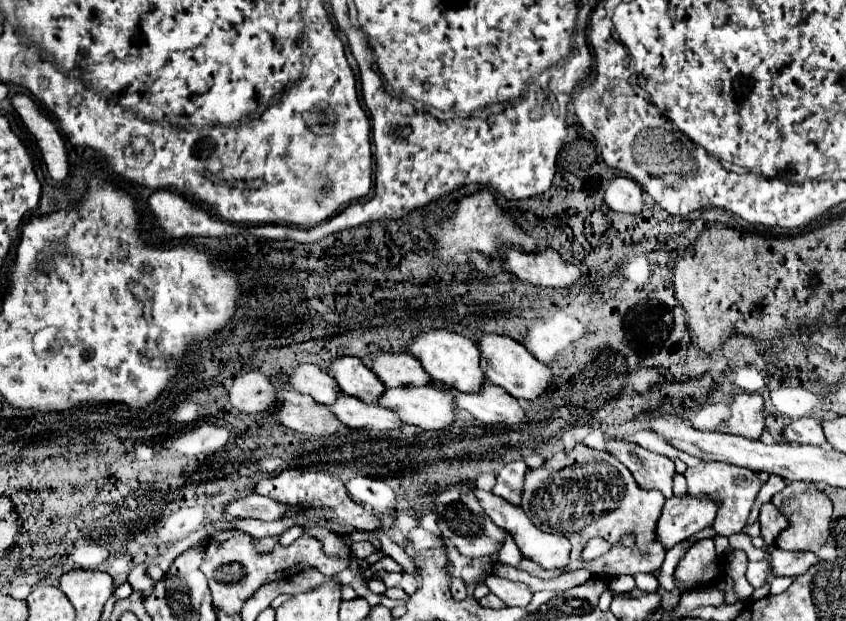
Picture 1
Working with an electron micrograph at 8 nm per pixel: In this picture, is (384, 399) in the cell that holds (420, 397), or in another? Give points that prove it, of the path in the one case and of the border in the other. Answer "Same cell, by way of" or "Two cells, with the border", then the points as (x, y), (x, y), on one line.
Same cell, by way of (402, 399)

